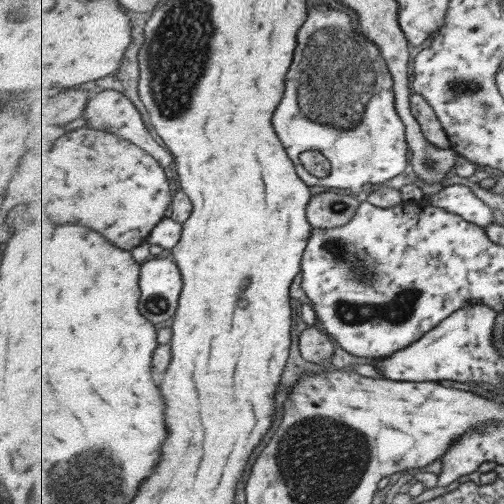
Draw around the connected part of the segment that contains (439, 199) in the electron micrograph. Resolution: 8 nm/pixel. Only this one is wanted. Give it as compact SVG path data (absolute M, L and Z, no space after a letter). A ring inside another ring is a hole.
M463 184L444 187L439 192L427 196L426 203L427 206L435 206L459 214L463 219L483 228L494 224L491 206L479 200L473 194L473 190Z

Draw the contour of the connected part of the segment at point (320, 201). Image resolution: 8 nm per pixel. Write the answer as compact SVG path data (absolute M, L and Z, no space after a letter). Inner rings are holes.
M326 190L311 199L307 206L307 215L315 229L325 231L349 224L355 218L359 207L361 202L353 194L348 192L348 195L345 195L345 192Z

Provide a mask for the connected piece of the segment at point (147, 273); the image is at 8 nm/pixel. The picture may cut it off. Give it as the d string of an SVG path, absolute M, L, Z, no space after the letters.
M167 255L149 257L142 264L140 310L155 325L175 316L184 278L177 263Z

